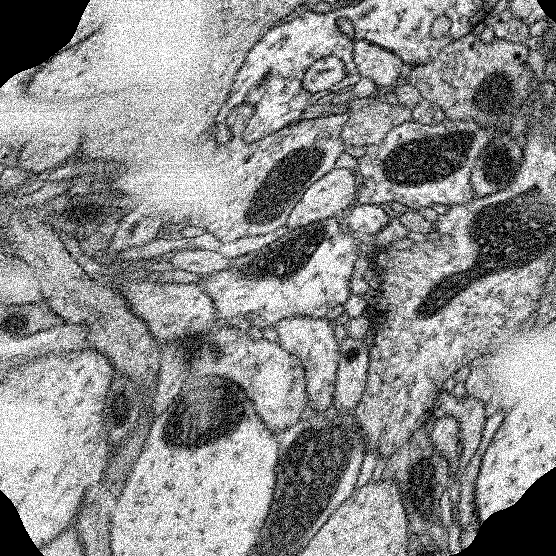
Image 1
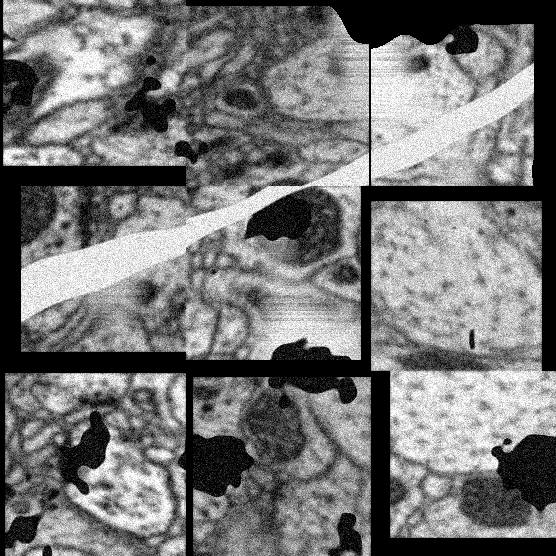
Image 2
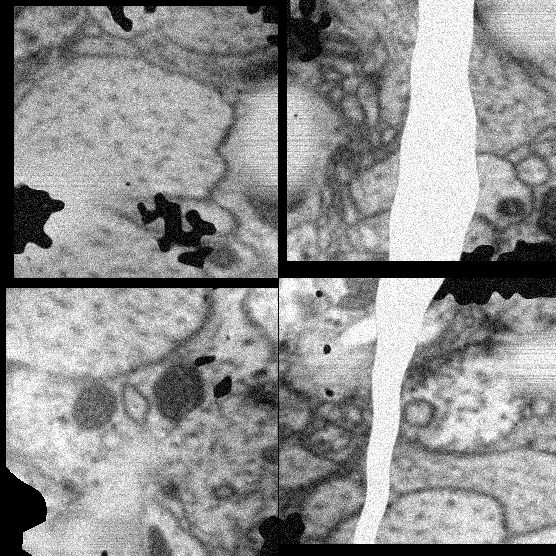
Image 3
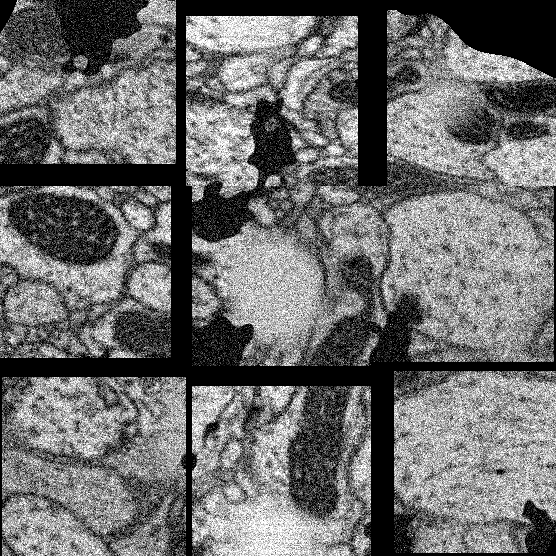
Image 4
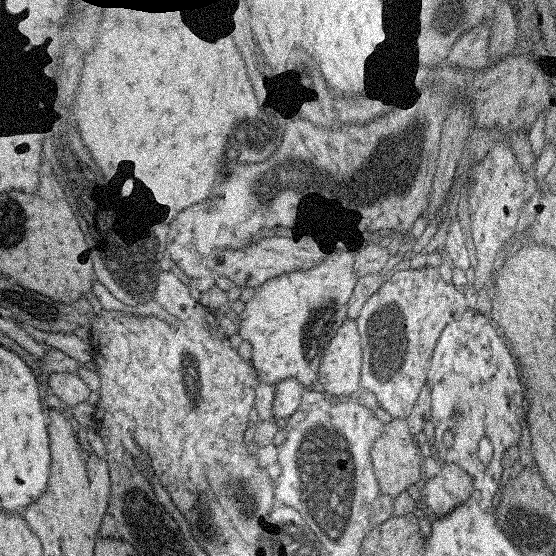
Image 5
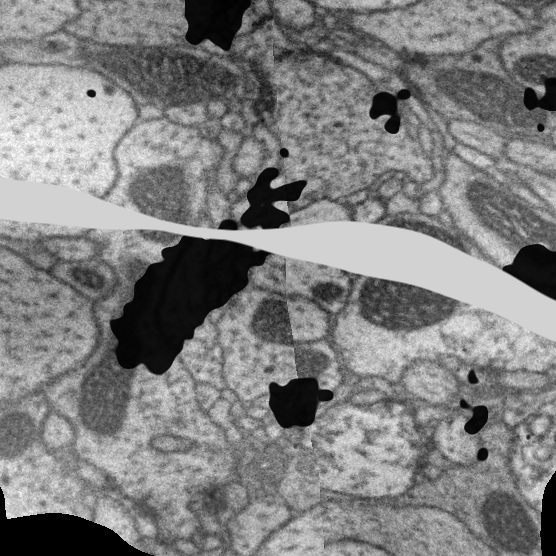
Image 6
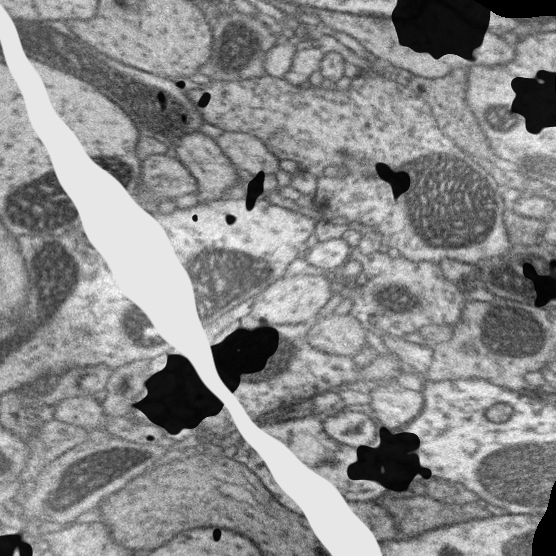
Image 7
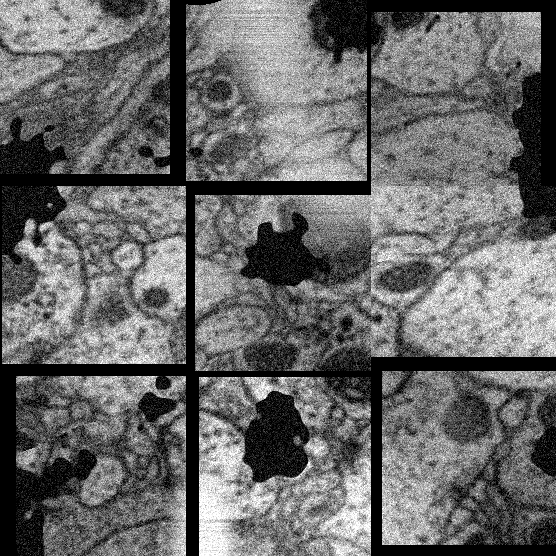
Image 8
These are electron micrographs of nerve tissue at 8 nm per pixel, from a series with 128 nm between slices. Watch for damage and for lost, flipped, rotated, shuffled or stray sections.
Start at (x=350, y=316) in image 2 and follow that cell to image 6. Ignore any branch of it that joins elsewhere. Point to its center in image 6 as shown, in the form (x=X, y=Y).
(x=89, y=278)

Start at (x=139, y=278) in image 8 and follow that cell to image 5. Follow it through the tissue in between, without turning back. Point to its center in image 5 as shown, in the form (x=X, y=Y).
(x=297, y=314)

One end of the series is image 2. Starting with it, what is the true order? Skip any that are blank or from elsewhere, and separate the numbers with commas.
2, 8, 3, 6, 4, 5, 1, 7

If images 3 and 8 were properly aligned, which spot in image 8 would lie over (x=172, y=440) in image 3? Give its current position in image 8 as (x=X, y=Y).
(x=452, y=442)

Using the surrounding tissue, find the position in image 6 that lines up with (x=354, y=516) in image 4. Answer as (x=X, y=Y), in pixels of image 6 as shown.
(x=56, y=380)

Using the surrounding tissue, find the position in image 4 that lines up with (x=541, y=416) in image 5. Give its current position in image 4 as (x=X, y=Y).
(x=12, y=456)

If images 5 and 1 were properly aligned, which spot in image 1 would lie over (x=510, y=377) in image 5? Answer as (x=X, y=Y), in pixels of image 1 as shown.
(x=273, y=45)

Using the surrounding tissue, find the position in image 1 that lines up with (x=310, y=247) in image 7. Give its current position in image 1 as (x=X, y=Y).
(x=345, y=238)

